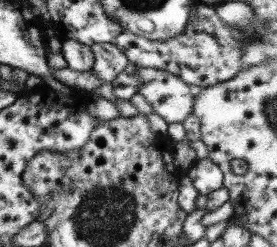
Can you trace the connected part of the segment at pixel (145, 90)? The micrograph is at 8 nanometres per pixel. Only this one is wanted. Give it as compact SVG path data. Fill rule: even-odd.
M139 66L140 87L138 93L146 98L153 111L168 123L183 123L193 113L196 87L164 70Z

